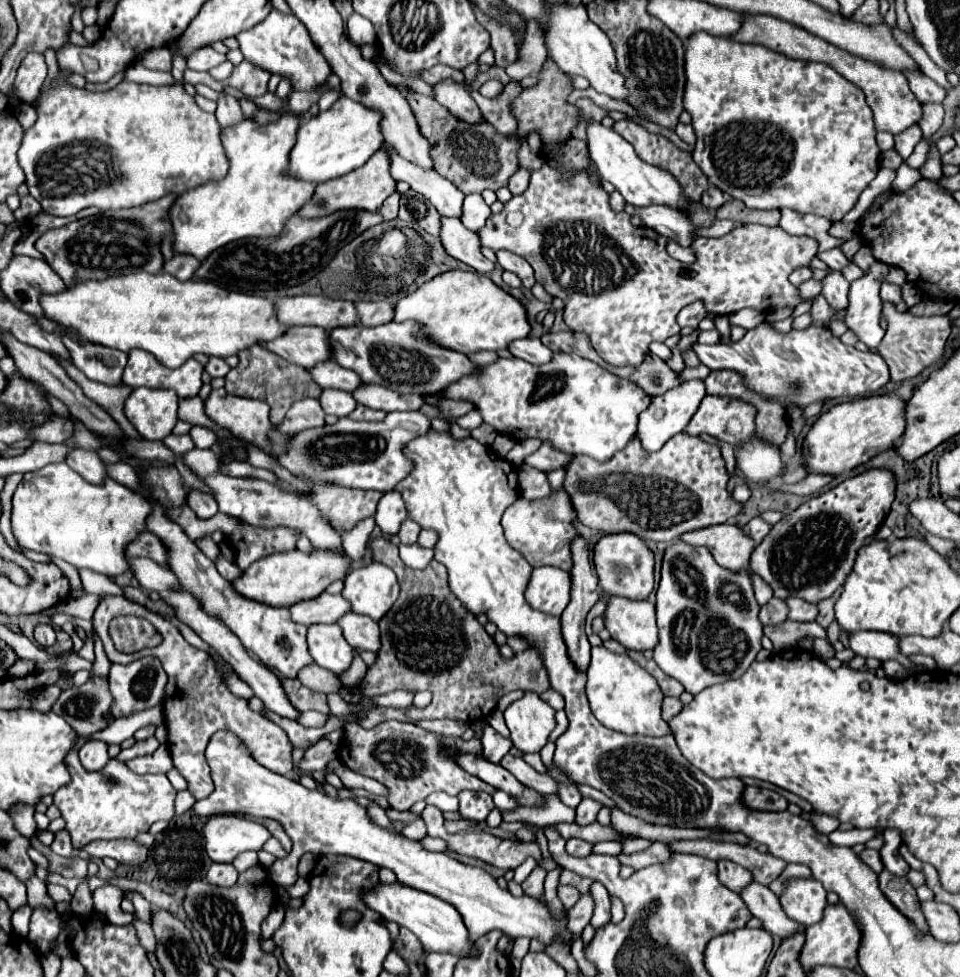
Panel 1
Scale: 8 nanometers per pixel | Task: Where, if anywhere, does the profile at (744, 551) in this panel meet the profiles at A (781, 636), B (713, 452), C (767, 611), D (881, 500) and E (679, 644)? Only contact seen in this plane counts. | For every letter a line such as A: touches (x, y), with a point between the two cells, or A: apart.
A: apart
B: touches (704, 526)
C: apart
D: touches (750, 556)
E: touches (711, 555)

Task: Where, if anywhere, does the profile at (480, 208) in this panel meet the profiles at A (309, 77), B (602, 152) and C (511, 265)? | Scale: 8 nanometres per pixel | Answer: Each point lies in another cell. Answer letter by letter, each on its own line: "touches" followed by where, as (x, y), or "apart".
A: apart
B: apart
C: apart

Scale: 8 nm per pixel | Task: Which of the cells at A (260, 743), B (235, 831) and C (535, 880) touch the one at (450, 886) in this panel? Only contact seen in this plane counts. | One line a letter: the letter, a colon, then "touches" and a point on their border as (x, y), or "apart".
A: touches (248, 750)
B: touches (232, 813)
C: touches (532, 896)

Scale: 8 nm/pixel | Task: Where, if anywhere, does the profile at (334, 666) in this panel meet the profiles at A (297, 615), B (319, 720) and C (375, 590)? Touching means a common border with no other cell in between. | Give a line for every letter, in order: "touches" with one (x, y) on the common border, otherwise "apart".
A: touches (321, 623)
B: apart
C: apart

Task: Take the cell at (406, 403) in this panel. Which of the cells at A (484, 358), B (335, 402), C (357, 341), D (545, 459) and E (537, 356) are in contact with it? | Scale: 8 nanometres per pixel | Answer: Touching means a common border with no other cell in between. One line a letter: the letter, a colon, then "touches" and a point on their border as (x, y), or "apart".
A: apart
B: touches (353, 397)
C: touches (389, 388)
D: apart
E: apart

